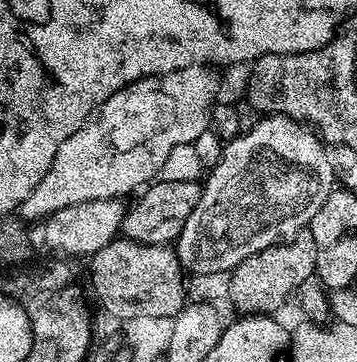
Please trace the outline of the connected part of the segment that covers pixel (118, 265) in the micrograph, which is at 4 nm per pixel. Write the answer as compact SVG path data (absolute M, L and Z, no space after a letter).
M116 238L93 254L89 262L89 284L92 284L102 308L122 322L139 316L175 318L186 305L185 272L170 245L143 245L126 238Z

